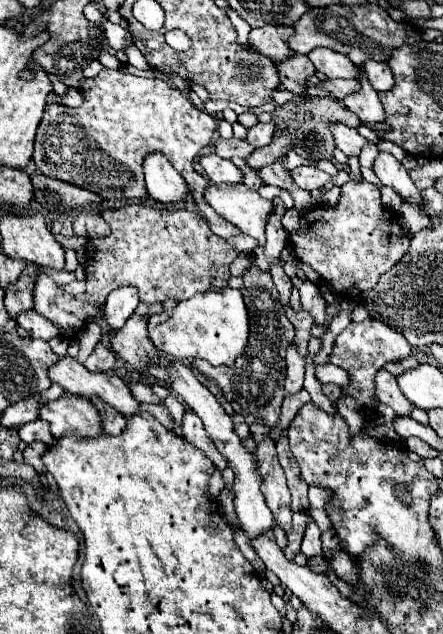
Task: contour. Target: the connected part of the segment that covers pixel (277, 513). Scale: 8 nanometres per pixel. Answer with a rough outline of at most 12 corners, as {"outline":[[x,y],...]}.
{"outline":[[252,424],[260,490],[276,526],[292,530],[290,490],[270,428]]}

